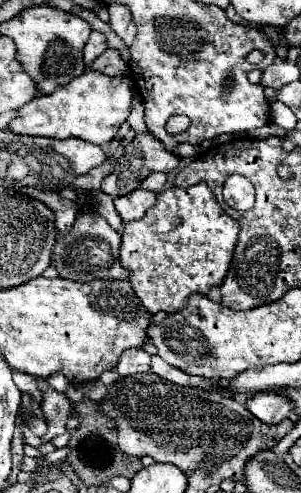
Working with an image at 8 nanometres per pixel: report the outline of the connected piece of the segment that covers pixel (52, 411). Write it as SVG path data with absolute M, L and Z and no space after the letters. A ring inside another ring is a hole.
M36 379L38 389L42 391L42 411L48 423L48 431L44 435L44 443L52 441L54 437L66 433L66 419L70 417L72 403L66 395L52 389L44 379Z

